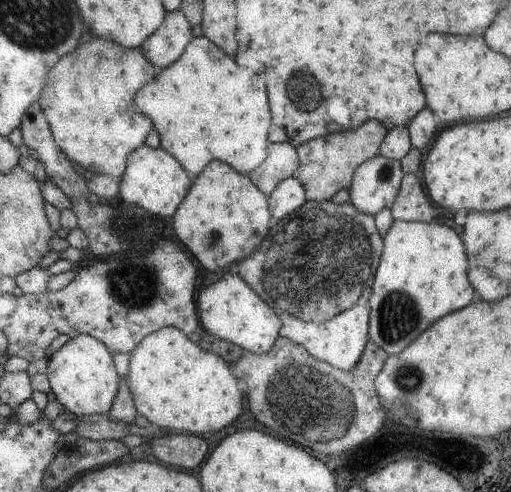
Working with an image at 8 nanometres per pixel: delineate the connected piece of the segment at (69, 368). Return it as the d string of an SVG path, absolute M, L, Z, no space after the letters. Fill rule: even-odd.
M82 334L70 338L63 347L48 357L46 375L50 391L68 413L91 416L105 415L111 410L118 396L119 375L107 349L101 340Z

